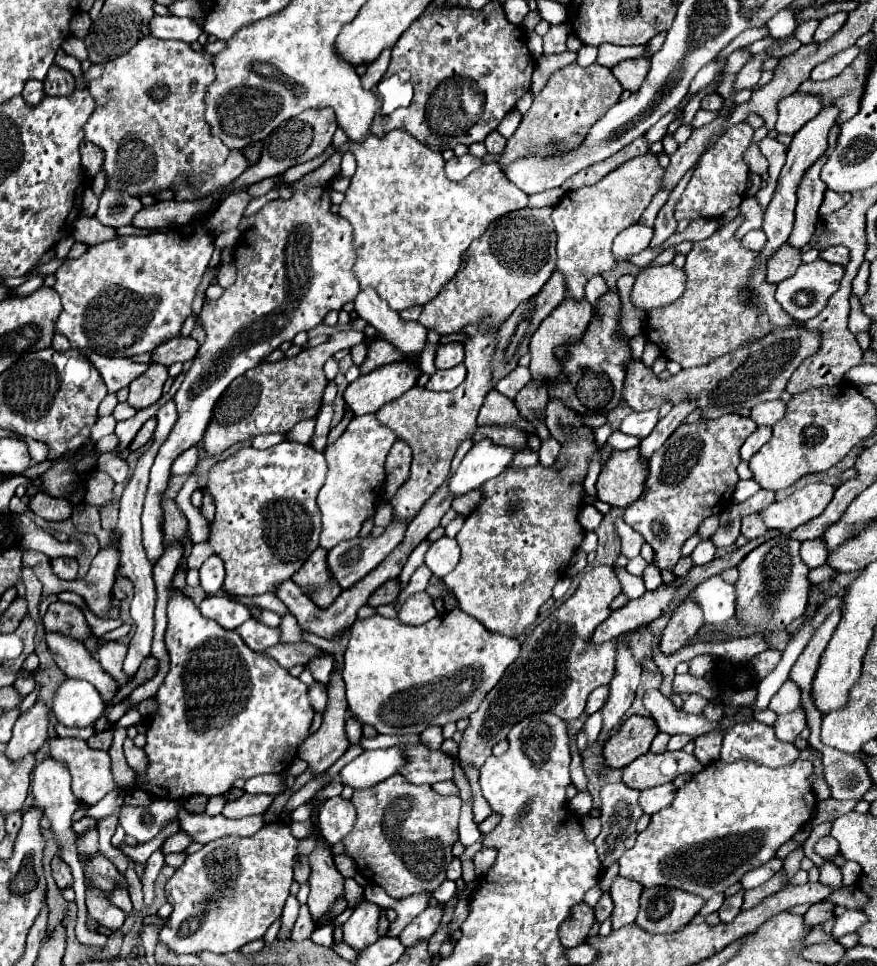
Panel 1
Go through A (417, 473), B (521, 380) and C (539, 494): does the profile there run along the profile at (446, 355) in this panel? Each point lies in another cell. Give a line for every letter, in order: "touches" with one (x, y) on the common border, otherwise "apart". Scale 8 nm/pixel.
A: touches (464, 353)
B: apart
C: apart

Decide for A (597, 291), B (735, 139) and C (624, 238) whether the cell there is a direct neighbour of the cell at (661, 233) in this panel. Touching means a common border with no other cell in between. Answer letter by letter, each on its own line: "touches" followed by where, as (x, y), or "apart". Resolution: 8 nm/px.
A: apart
B: touches (682, 193)
C: touches (652, 237)

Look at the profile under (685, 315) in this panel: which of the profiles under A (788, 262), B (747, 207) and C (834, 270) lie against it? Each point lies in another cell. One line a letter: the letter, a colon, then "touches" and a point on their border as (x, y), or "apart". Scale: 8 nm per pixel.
A: touches (765, 277)
B: touches (738, 227)
C: touches (781, 306)

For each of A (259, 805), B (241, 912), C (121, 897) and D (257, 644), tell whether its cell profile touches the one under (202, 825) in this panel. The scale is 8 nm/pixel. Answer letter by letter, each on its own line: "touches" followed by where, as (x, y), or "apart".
A: touches (240, 817)
B: touches (235, 835)
C: apart
D: apart

